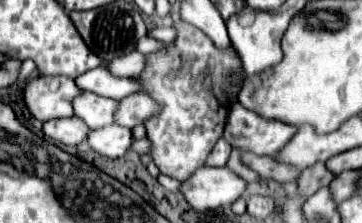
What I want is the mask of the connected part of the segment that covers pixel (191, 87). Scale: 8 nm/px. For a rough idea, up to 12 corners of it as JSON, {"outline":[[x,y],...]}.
{"outline":[[178,20],[132,80],[148,156],[186,180],[220,140],[242,62]]}

